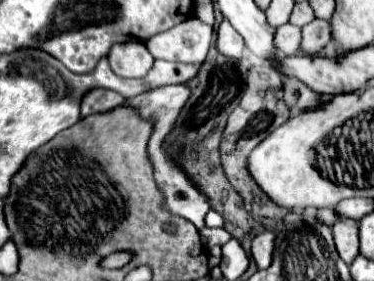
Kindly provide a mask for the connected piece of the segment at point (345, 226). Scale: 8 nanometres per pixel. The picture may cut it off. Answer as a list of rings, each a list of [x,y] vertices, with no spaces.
[[[338,219],[332,225],[338,255],[350,265],[358,255],[358,223],[352,219]]]

